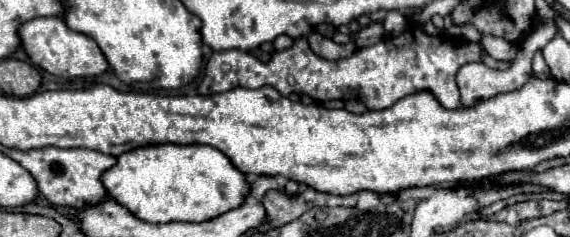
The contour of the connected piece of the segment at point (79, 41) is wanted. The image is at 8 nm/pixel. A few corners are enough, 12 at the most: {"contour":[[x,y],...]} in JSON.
{"contour":[[59,16],[17,34],[31,62],[61,78],[109,68],[95,40]]}

